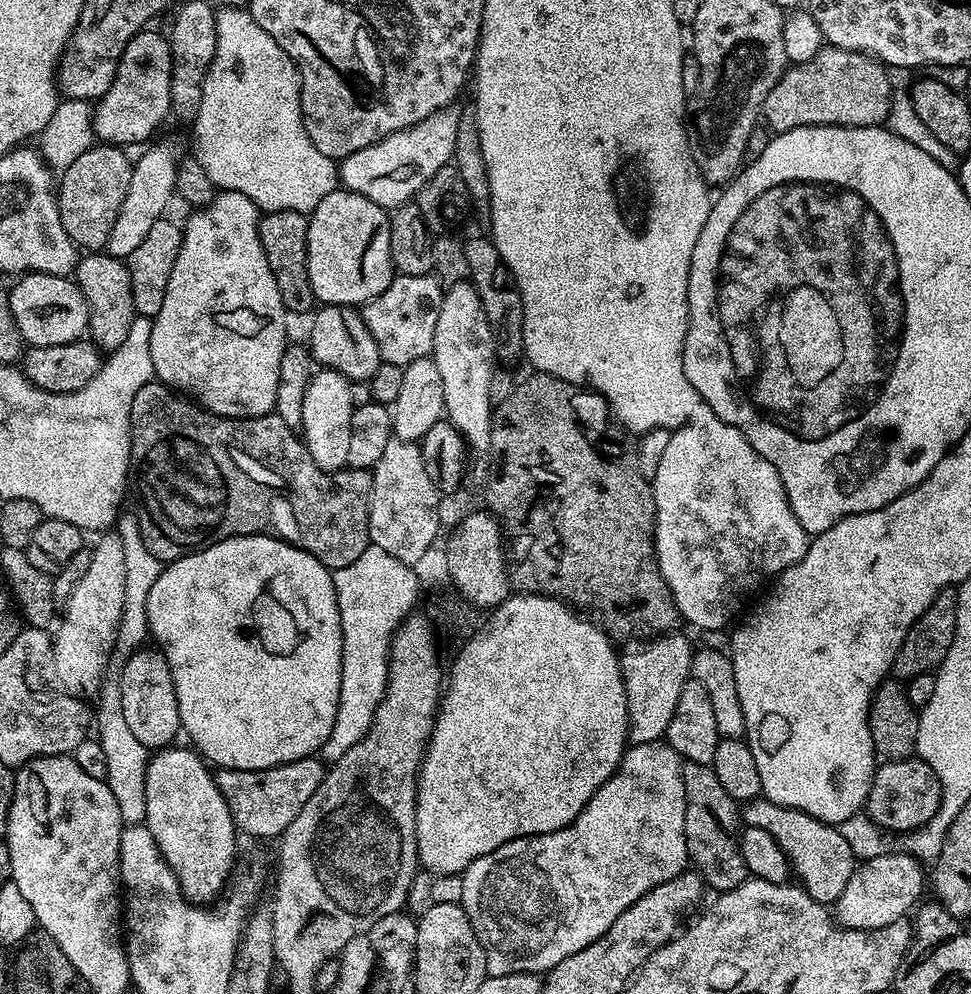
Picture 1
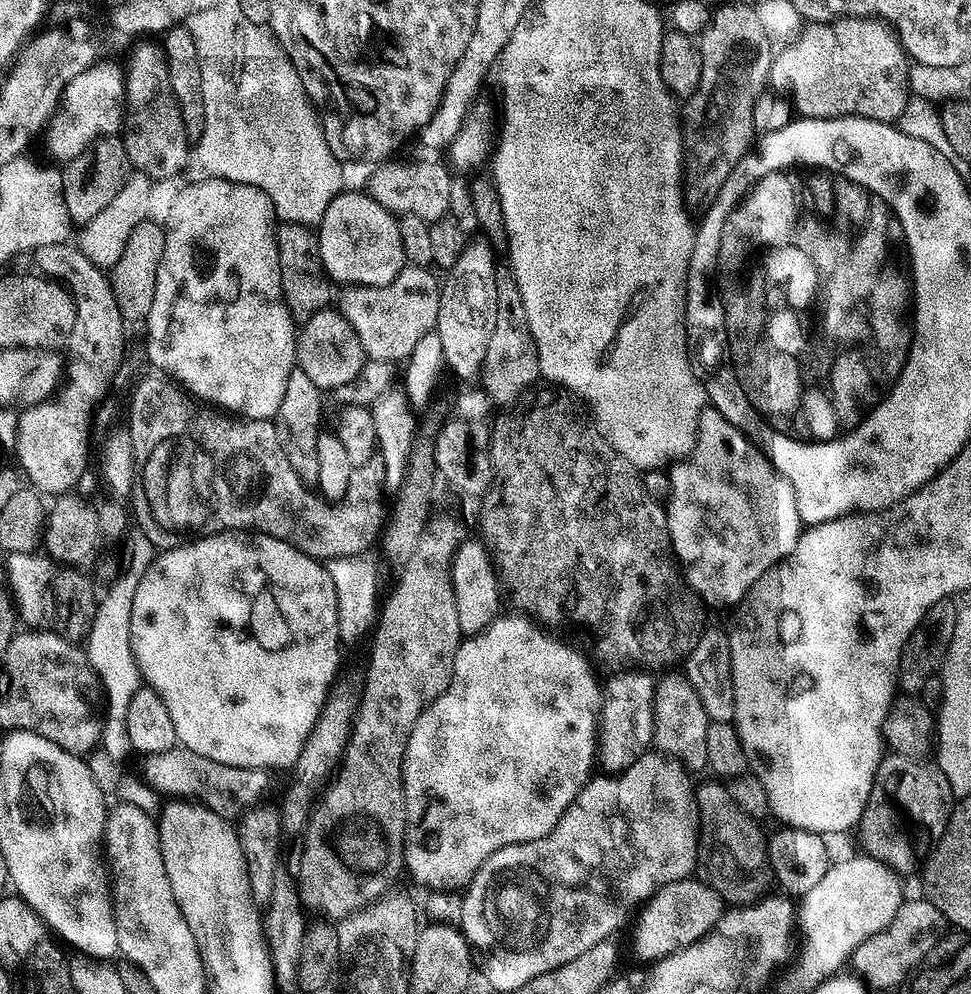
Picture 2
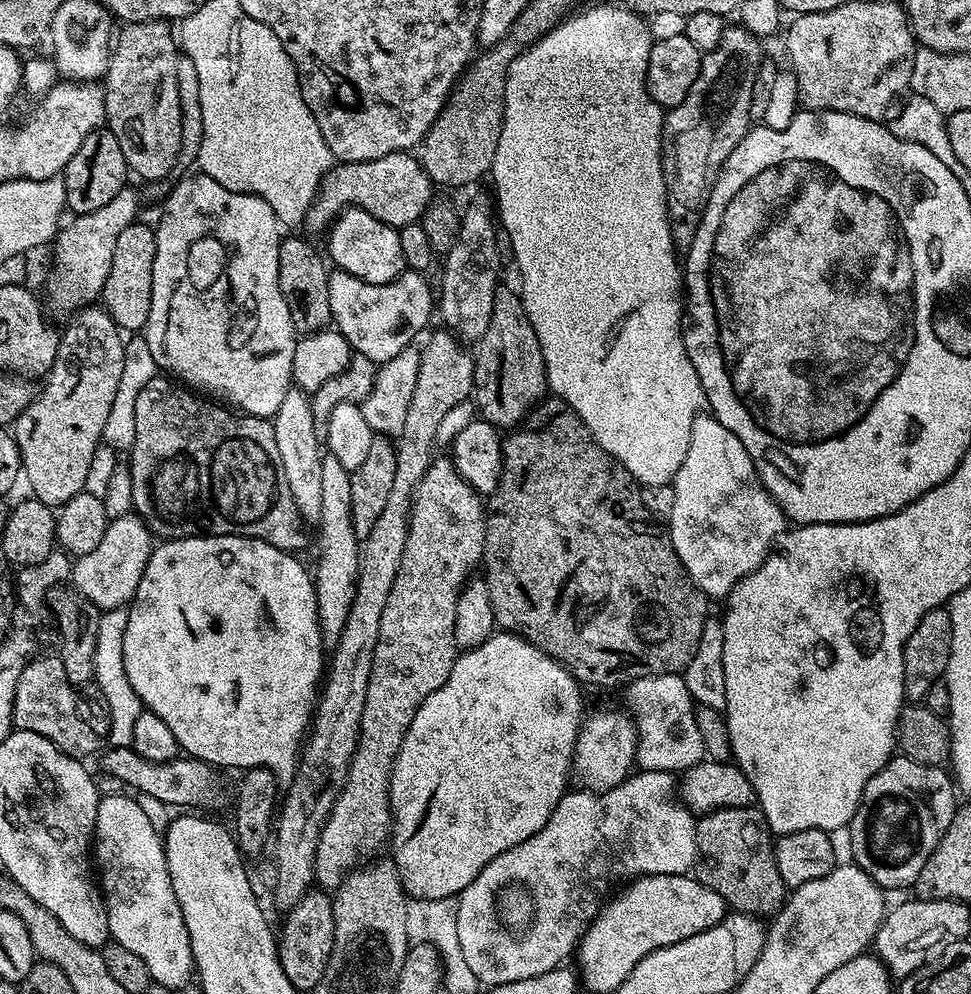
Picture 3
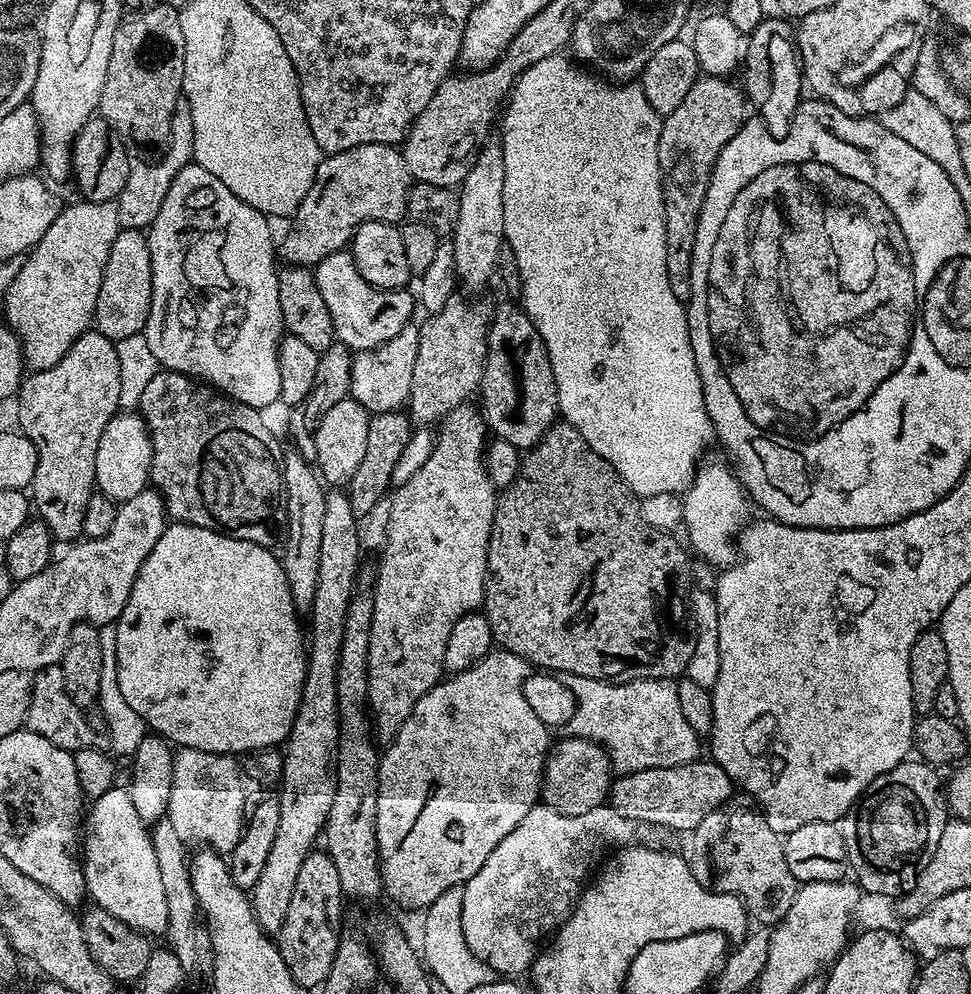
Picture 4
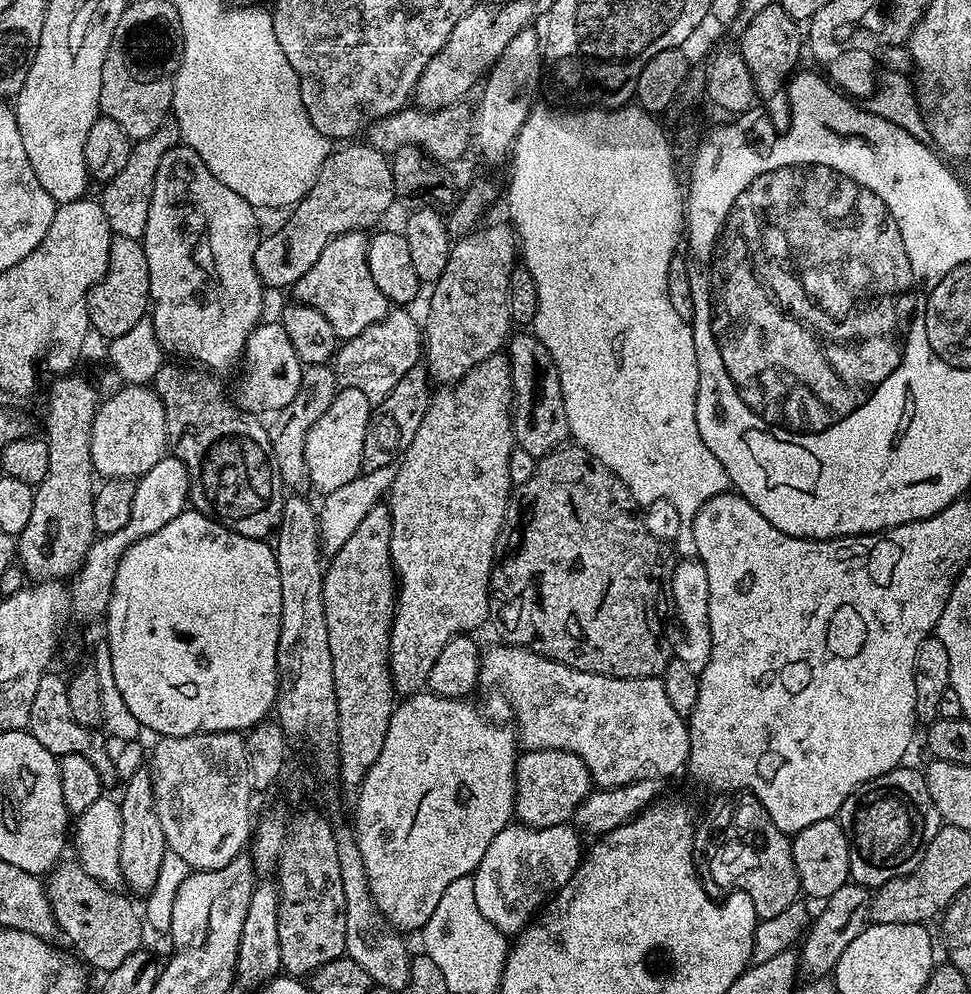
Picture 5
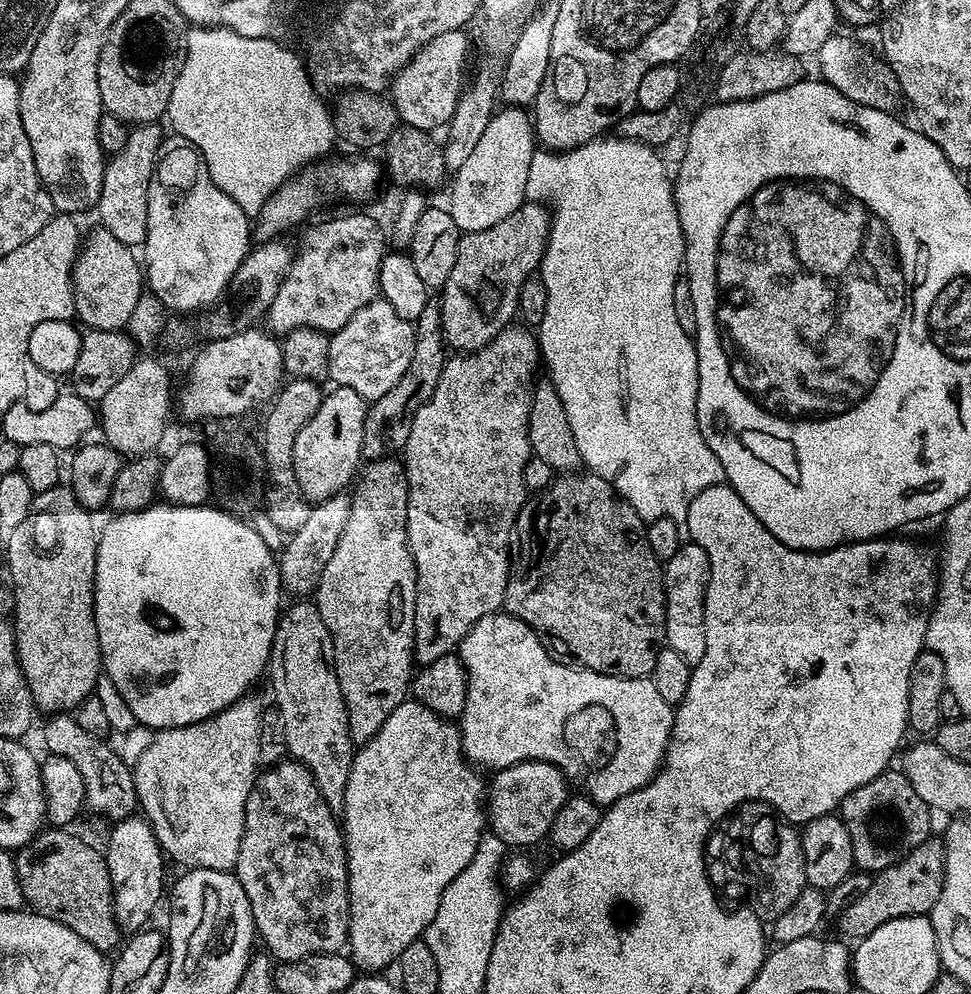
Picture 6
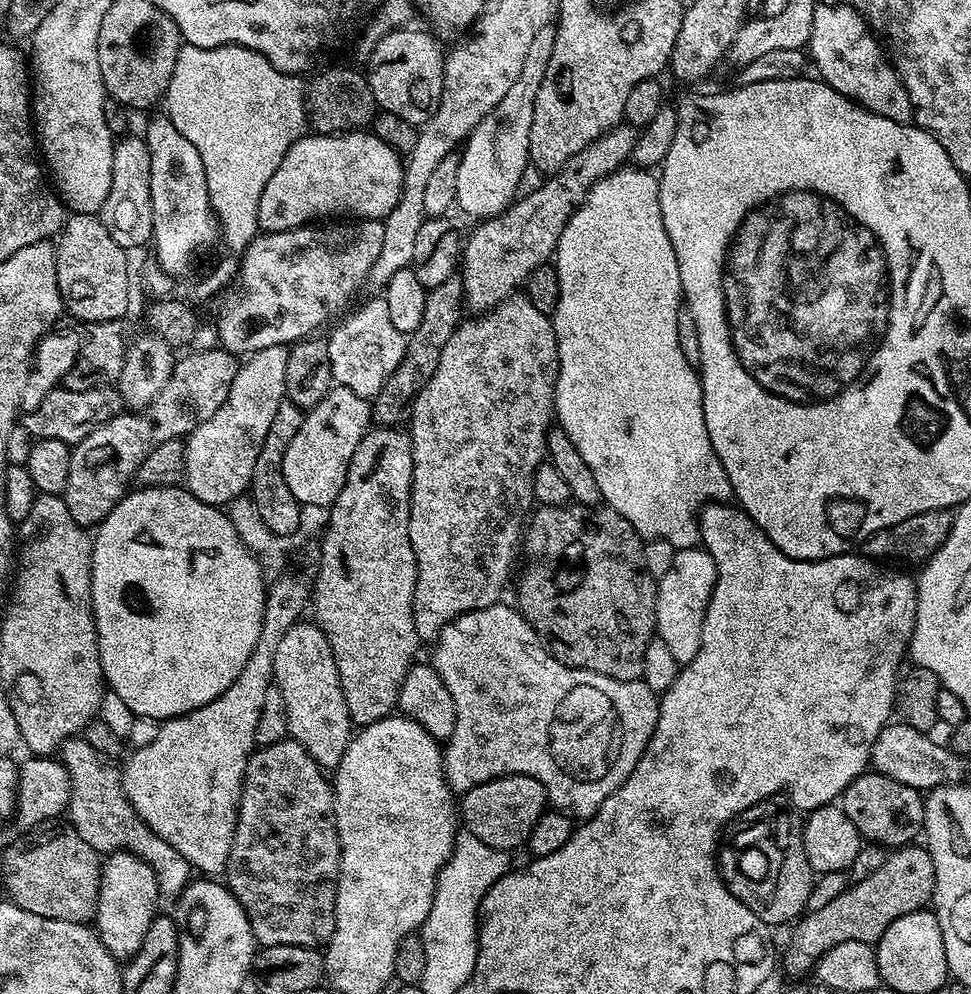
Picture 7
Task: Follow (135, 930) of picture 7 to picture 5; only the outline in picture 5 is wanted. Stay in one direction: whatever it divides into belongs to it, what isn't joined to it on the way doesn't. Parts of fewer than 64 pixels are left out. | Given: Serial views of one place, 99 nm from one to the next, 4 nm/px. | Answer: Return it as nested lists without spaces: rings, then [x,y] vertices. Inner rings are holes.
[[[141,767],[132,777],[123,781],[124,793],[118,796],[120,813],[122,814],[122,854],[120,855],[120,869],[124,875],[123,883],[129,884],[136,892],[147,894],[154,890],[154,882],[158,882],[158,866],[162,866],[162,858],[168,853],[166,834],[162,834],[162,822],[156,813],[156,799],[152,774],[147,767]]]

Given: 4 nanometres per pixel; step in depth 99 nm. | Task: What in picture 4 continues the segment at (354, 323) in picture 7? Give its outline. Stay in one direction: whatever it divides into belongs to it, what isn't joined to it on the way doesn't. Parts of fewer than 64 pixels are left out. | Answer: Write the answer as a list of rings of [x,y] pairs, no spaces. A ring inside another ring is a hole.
[[[415,323],[406,325],[390,342],[365,352],[357,352],[352,357],[351,399],[357,400],[370,414],[394,412],[408,403],[410,378],[414,378],[414,362],[418,358],[420,330]]]

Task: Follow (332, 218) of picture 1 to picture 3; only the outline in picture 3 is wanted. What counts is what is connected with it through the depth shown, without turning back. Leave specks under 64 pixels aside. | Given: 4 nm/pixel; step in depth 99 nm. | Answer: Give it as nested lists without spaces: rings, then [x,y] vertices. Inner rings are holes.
[[[347,207],[332,221],[327,233],[328,252],[331,263],[341,272],[349,272],[366,282],[385,284],[405,271],[402,258],[402,242],[397,229],[379,221],[374,214],[363,208]]]

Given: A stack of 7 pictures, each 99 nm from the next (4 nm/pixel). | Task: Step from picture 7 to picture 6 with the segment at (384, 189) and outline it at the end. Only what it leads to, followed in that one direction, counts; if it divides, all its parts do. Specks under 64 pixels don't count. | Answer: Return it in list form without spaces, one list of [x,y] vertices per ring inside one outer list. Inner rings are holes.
[[[352,154],[349,160],[344,160],[341,164],[324,164],[328,162],[317,162],[309,164],[307,168],[296,173],[291,180],[288,180],[272,197],[266,202],[266,206],[262,206],[262,210],[257,212],[254,217],[254,236],[257,241],[275,240],[283,237],[284,232],[288,232],[291,228],[296,228],[323,200],[328,200],[331,196],[336,196],[341,192],[348,200],[368,200],[376,192],[376,187],[380,184],[380,176],[382,180],[382,168],[379,163],[376,164],[372,160],[367,160],[367,155]]]

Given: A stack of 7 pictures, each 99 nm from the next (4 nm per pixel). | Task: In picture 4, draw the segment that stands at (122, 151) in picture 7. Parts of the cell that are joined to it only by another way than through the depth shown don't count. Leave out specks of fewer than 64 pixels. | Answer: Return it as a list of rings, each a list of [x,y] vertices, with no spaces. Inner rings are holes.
[[[181,98],[176,103],[176,109],[173,112],[173,121],[170,122],[166,147],[160,153],[165,152],[157,160],[150,161],[149,164],[133,163],[130,178],[126,178],[126,186],[122,186],[116,200],[121,229],[139,228],[147,230],[151,228],[154,218],[158,218],[158,210],[162,210],[162,201],[166,199],[166,190],[170,190],[170,182],[174,182],[178,170],[182,170],[187,164],[193,163],[193,150],[194,118],[190,118],[188,101]]]

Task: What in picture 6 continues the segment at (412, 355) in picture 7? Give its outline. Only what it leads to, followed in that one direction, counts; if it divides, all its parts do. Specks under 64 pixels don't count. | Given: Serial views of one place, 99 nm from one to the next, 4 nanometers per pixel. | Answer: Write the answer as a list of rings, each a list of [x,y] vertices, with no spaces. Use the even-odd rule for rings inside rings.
[[[430,302],[426,310],[414,321],[416,337],[414,338],[414,358],[410,358],[410,366],[406,366],[406,374],[382,394],[382,398],[368,404],[368,413],[364,423],[365,461],[382,460],[397,455],[410,438],[410,426],[414,422],[414,413],[434,394],[434,386],[438,386],[438,378],[444,369],[446,345],[439,303]]]

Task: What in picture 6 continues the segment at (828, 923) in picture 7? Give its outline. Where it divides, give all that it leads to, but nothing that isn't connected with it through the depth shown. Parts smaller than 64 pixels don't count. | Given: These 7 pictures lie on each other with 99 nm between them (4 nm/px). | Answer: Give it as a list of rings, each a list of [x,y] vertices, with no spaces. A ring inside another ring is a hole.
[[[930,838],[919,844],[913,852],[907,853],[904,859],[894,866],[873,875],[870,890],[839,913],[840,928],[845,932],[843,935],[863,938],[874,934],[878,926],[894,922],[894,918],[928,916],[934,902],[938,902],[938,894],[942,894],[943,885],[944,841],[940,838]]]

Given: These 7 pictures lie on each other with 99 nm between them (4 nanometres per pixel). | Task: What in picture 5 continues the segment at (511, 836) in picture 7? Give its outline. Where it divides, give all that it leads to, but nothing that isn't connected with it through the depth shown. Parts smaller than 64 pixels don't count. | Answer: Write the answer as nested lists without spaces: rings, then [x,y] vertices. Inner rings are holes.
[[[534,748],[525,751],[516,762],[516,810],[515,819],[529,828],[545,828],[567,824],[574,810],[593,791],[592,775],[578,758],[557,748]]]

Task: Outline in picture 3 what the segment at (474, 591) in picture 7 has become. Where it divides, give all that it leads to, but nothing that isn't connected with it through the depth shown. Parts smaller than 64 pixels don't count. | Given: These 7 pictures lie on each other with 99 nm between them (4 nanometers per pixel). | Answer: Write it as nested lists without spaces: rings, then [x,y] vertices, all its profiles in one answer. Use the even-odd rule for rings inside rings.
[[[440,458],[433,459],[432,464],[426,470],[426,474],[422,478],[422,482],[418,482],[416,493],[412,495],[412,513],[408,519],[408,537],[406,538],[406,546],[404,553],[400,559],[400,569],[396,571],[394,578],[394,586],[390,590],[390,598],[386,598],[386,610],[382,610],[382,626],[378,626],[378,646],[374,650],[374,666],[370,670],[370,686],[366,686],[366,706],[362,710],[362,722],[360,723],[360,737],[356,743],[356,752],[352,756],[352,761],[348,764],[348,779],[344,781],[344,788],[338,794],[338,798],[334,802],[334,806],[330,810],[330,814],[326,818],[326,822],[320,831],[320,841],[316,846],[316,857],[314,858],[313,877],[315,883],[324,890],[335,890],[340,887],[345,876],[357,867],[367,856],[375,857],[380,847],[389,843],[392,834],[392,801],[388,798],[388,787],[392,781],[392,767],[396,761],[398,750],[402,746],[402,742],[406,738],[406,730],[410,726],[410,722],[414,722],[414,714],[418,714],[420,704],[426,702],[426,698],[430,698],[430,694],[434,694],[434,690],[441,688],[446,682],[446,678],[450,678],[450,670],[454,666],[458,649],[454,642],[454,606],[458,606],[458,598],[460,590],[468,583],[472,572],[477,571],[478,565],[481,563],[484,554],[484,525],[486,523],[486,504],[480,493],[475,492],[460,475],[456,473],[456,467],[452,464],[451,459]]]

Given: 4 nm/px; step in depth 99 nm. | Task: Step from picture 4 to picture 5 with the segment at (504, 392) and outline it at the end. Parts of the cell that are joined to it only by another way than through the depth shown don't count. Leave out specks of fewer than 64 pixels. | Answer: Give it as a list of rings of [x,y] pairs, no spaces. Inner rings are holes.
[[[531,331],[517,332],[520,333],[517,336],[515,333],[506,344],[508,365],[512,367],[512,429],[516,435],[516,447],[539,458],[550,454],[569,439],[566,402],[562,382],[558,378],[558,366],[554,366],[550,350],[546,350]]]

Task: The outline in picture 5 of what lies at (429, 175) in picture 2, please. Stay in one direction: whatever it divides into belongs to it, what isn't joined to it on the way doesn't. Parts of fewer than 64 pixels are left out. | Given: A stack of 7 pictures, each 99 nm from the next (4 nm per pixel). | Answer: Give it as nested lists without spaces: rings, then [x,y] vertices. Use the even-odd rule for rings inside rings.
[[[354,142],[335,149],[323,163],[322,170],[311,190],[287,213],[288,221],[277,232],[263,237],[254,250],[254,266],[265,289],[291,289],[310,270],[329,242],[346,232],[365,231],[395,202],[393,172],[389,157],[364,142]]]

